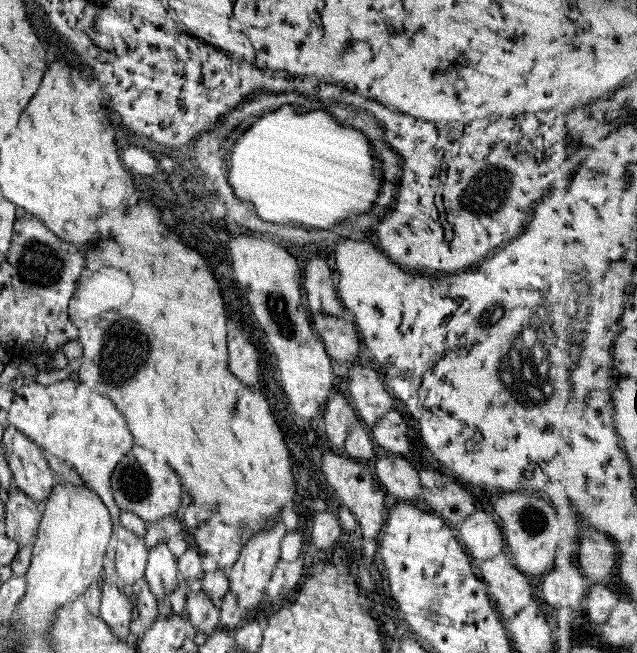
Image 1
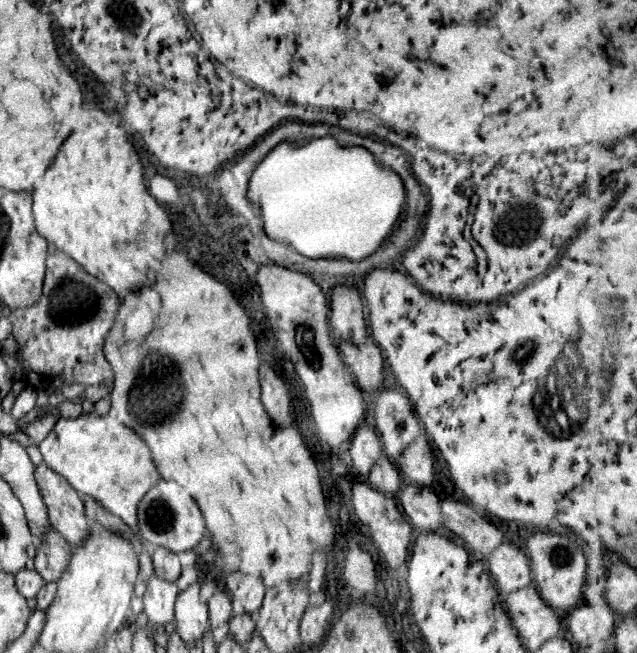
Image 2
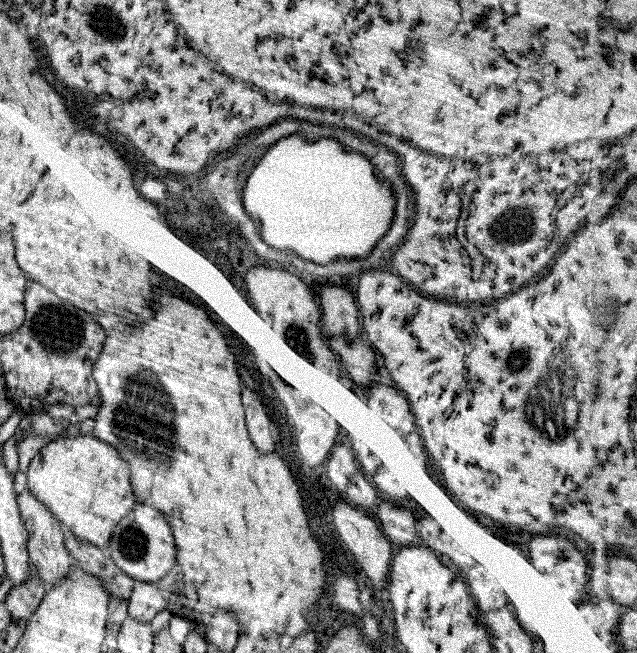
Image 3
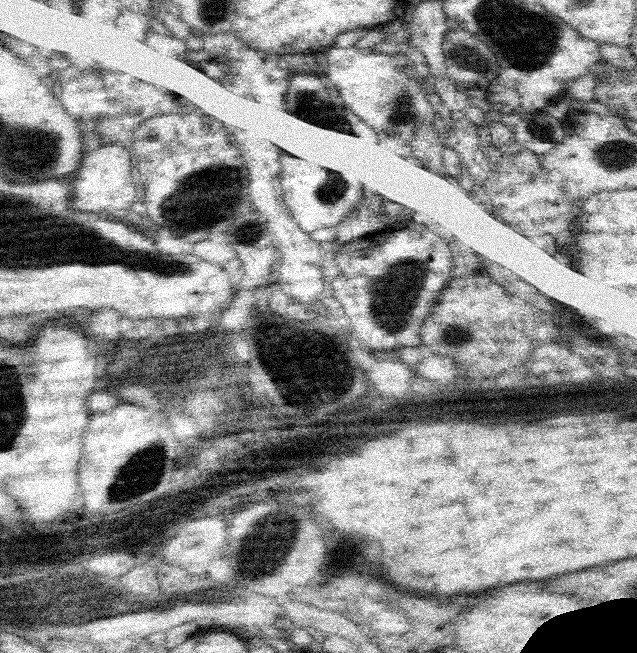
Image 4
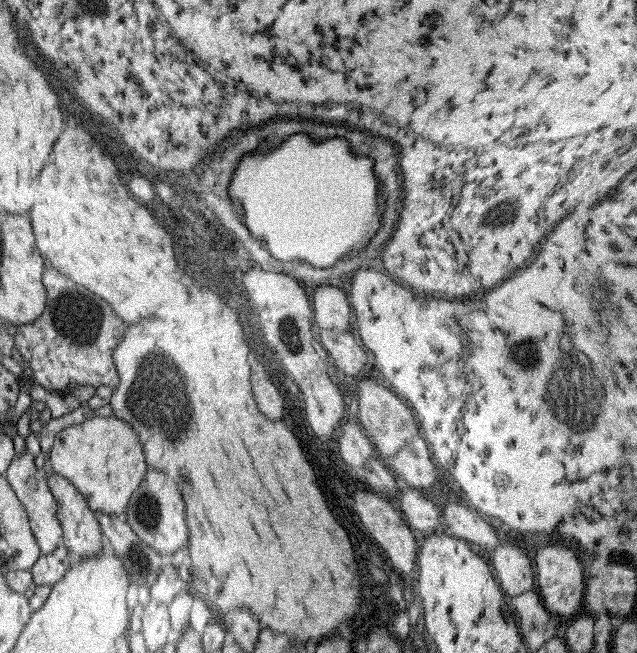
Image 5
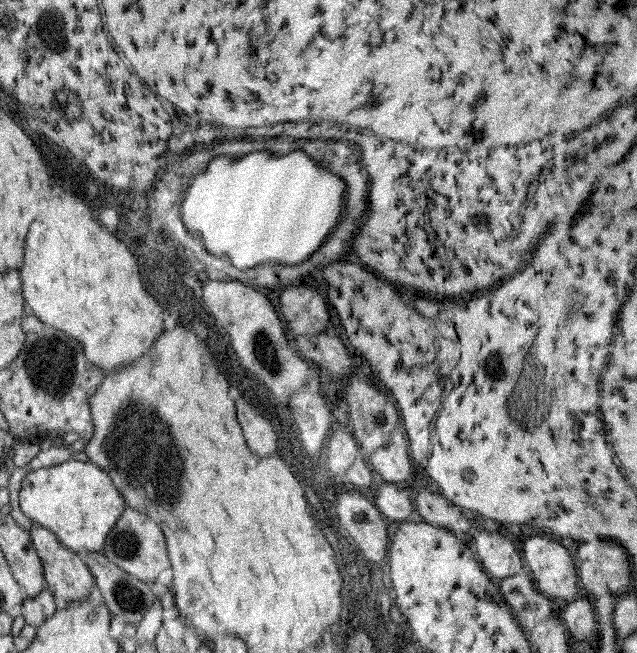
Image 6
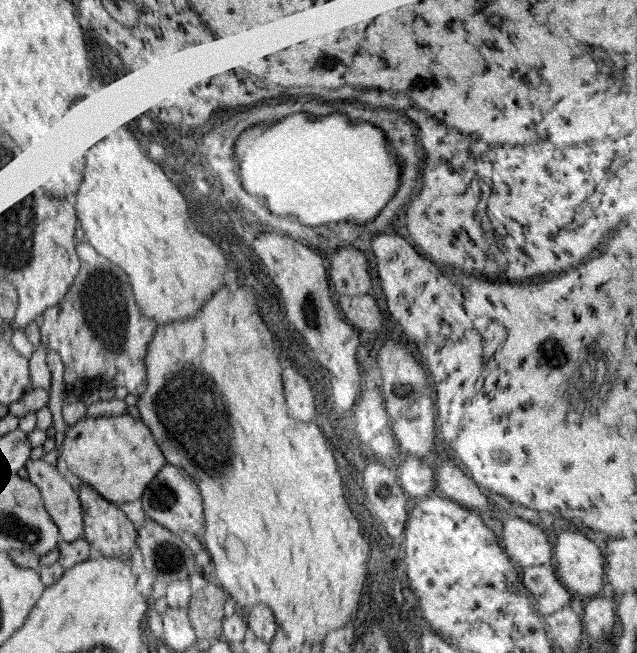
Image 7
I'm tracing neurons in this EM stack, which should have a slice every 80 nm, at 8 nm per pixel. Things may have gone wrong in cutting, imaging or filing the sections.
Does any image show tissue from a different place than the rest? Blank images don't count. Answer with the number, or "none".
4

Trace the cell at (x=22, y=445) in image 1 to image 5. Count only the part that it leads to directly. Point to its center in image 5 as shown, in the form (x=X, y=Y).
(x=81, y=532)

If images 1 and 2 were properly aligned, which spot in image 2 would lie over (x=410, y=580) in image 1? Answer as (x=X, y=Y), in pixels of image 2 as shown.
(x=442, y=614)

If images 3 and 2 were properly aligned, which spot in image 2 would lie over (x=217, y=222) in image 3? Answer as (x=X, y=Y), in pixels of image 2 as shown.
(x=217, y=220)

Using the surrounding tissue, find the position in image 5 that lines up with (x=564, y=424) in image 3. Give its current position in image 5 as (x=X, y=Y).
(x=591, y=417)

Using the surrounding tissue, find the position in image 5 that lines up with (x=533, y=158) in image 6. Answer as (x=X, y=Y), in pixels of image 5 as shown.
(x=575, y=150)

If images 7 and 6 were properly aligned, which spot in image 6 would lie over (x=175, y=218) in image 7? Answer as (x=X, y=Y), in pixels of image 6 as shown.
(x=121, y=282)

